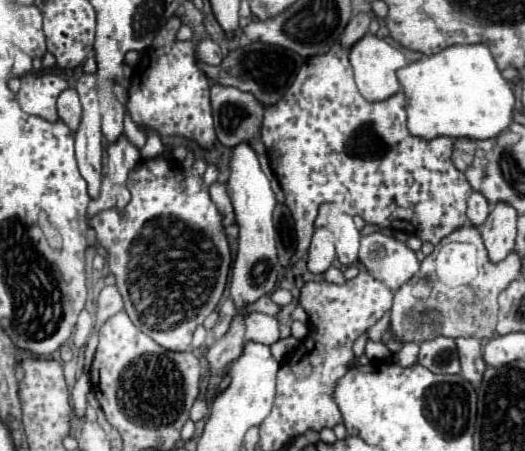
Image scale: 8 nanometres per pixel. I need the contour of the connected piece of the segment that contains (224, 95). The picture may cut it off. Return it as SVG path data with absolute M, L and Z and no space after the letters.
M212 84L210 86L210 104L212 104L212 114L214 114L214 128L218 142L232 148L244 140L256 148L258 154L266 152L266 148L260 142L260 126L262 126L262 116L264 116L264 104L260 104L250 92L240 92L238 88L232 86L222 86L222 84Z

